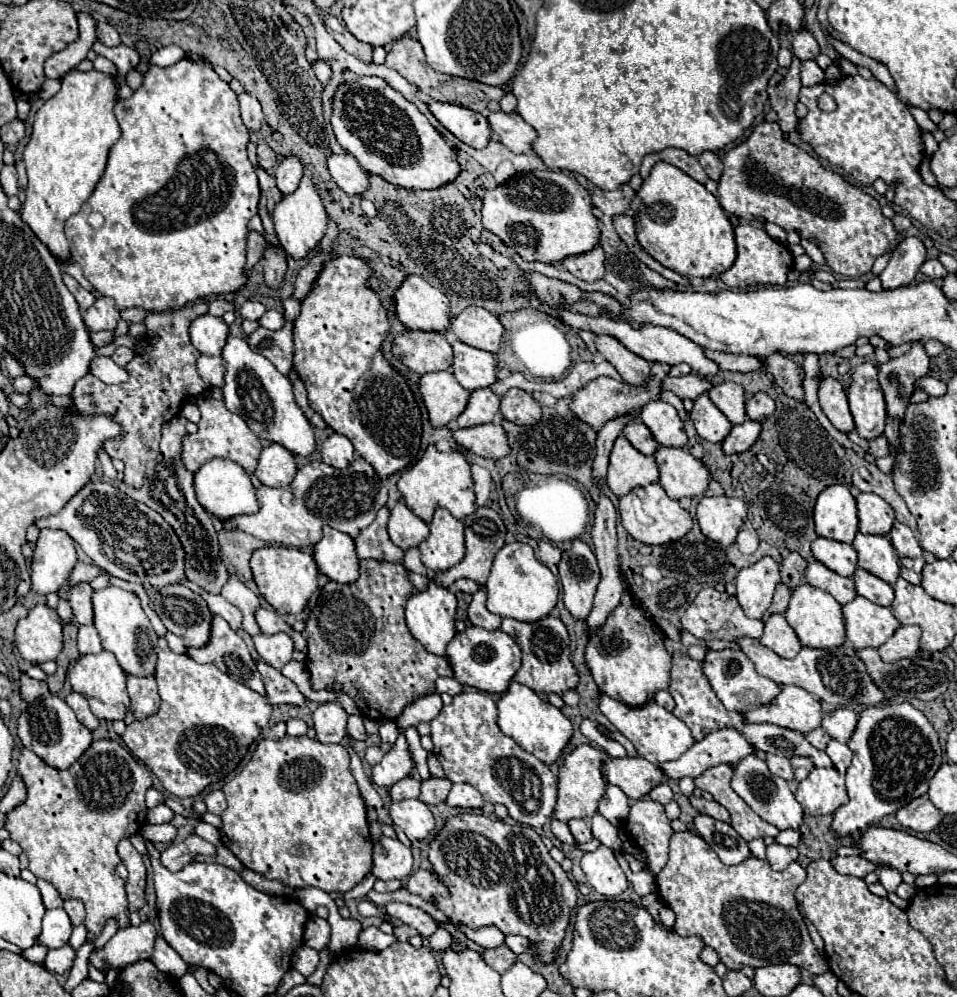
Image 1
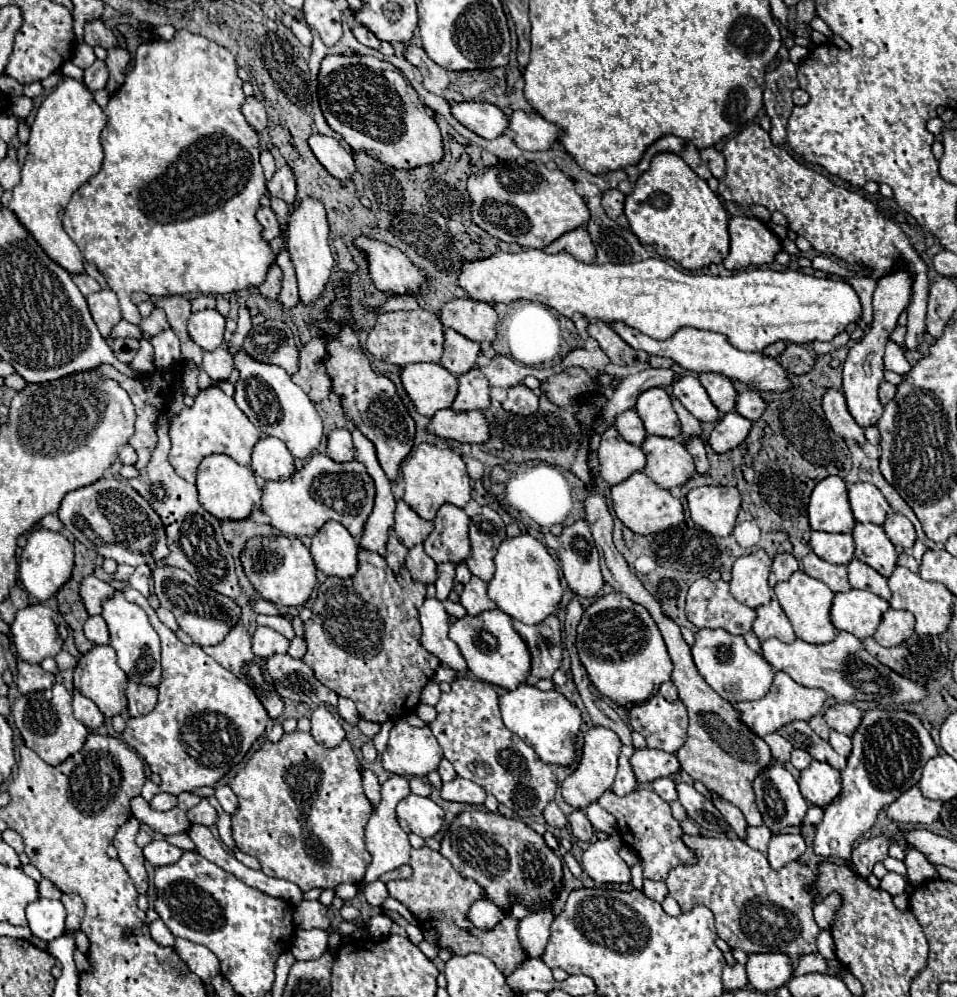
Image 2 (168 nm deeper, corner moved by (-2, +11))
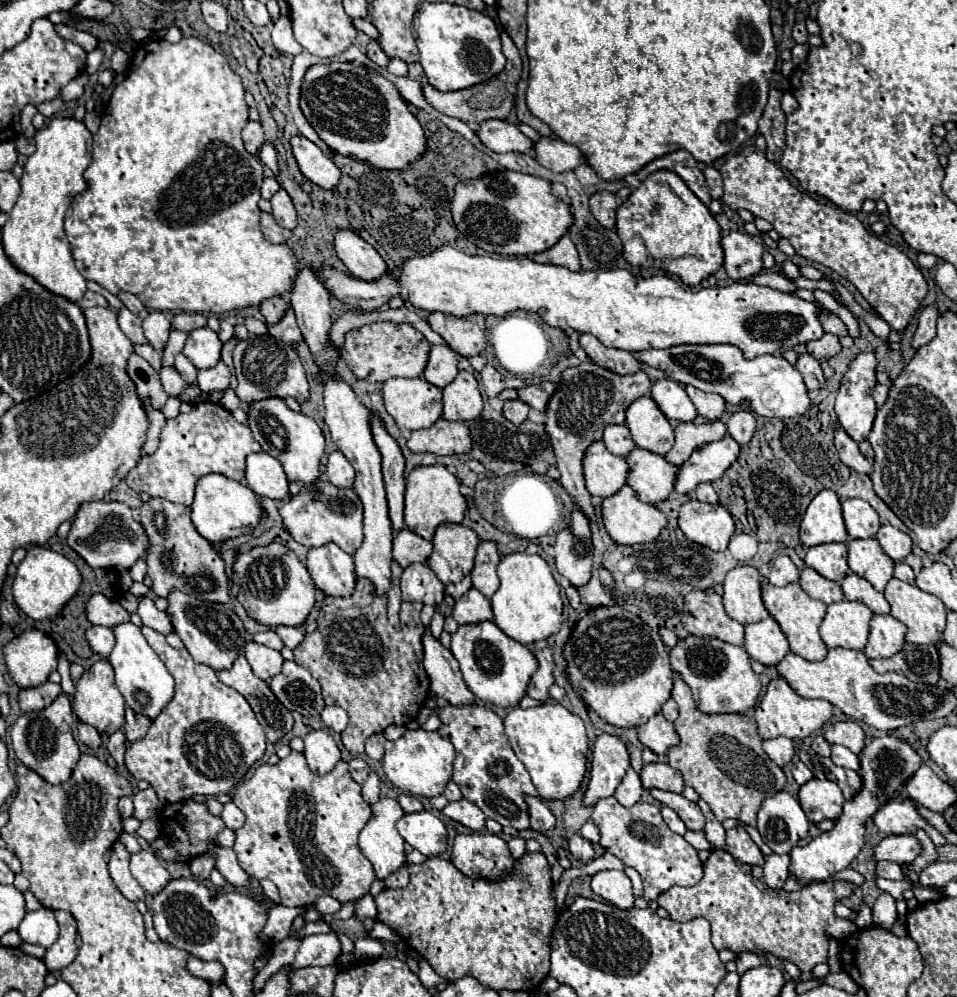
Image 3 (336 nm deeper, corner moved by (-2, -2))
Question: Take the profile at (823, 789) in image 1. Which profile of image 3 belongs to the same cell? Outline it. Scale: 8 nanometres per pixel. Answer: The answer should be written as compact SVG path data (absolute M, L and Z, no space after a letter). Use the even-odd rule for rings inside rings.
M813 778L805 782L797 796L805 816L809 822L821 822L821 820L837 820L841 816L843 808L843 794L841 788L831 780L819 780Z

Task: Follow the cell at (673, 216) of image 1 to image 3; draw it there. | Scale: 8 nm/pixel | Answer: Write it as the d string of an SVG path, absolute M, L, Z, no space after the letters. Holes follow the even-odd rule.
M669 170L653 172L617 208L617 234L623 242L623 258L631 266L665 268L687 286L697 286L723 266L719 224L687 184Z

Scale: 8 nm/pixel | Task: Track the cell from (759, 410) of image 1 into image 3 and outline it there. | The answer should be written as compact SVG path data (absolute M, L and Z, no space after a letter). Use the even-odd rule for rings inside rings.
M745 410L731 414L727 420L727 432L739 446L747 446L755 432L755 416Z

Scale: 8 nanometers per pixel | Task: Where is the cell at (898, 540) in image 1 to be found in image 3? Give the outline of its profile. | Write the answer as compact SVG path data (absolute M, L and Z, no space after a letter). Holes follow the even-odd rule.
M883 524L883 526L879 528L879 532L875 534L875 538L877 538L877 542L881 544L883 552L885 552L889 558L893 558L895 562L899 562L899 560L903 560L907 554L911 554L911 538L909 538L905 532L893 528L891 524Z

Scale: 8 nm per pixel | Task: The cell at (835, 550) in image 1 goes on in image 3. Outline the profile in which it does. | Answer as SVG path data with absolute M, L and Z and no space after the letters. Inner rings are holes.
M831 542L831 544L819 544L811 546L805 556L805 566L819 572L823 578L841 582L845 574L849 572L847 566L847 544L843 542Z

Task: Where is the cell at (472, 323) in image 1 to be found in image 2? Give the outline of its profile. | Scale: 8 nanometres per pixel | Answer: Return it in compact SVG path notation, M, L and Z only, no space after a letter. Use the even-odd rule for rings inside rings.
M453 299L441 309L439 319L445 327L451 327L477 343L493 341L497 337L495 327L499 317L495 309L485 301Z

